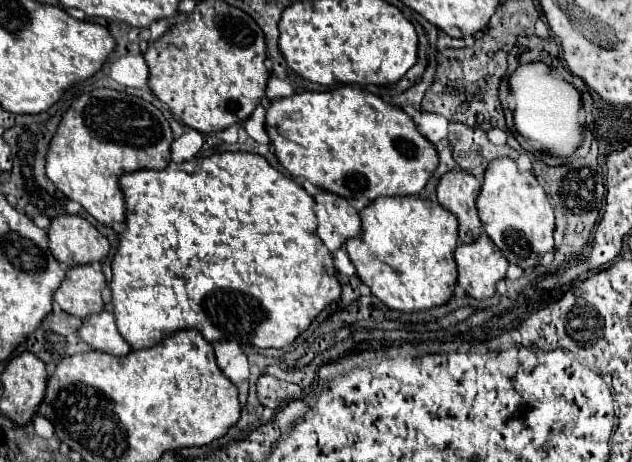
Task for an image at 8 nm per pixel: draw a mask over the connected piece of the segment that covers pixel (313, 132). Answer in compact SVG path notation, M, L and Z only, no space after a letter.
M340 85L324 93L296 93L272 101L266 109L266 131L280 165L286 167L292 177L304 177L312 185L346 199L366 197L368 201L374 201L378 197L418 195L438 167L436 147L418 131L406 111L384 103L374 93L350 85Z

